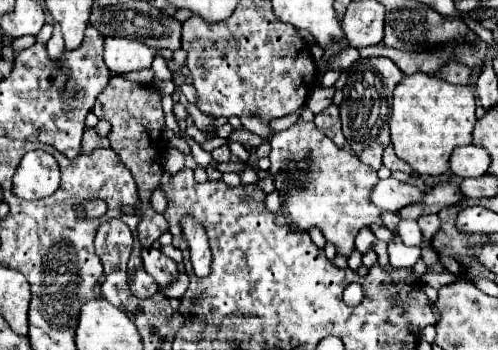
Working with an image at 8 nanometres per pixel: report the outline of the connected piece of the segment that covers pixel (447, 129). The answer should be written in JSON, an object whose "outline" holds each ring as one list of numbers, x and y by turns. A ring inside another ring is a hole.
{"outline":[[426,73,404,77,394,89,392,103,392,145,396,155,404,159,418,175,442,175,450,169,450,155,458,145,472,143,472,129,476,123,476,99,470,87,444,83]]}

